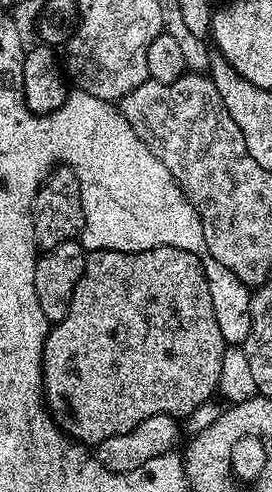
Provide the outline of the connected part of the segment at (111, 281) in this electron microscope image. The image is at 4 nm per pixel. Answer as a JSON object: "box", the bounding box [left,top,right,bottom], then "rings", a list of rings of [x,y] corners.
{"box":[43,246,227,447],"rings":[[[155,246],[153,250],[138,253],[124,253],[117,250],[95,250],[85,259],[83,275],[79,283],[75,283],[75,291],[71,297],[71,307],[67,315],[50,328],[43,347],[43,400],[58,426],[74,442],[82,446],[96,447],[103,439],[111,439],[111,435],[123,435],[131,431],[143,419],[151,419],[151,415],[171,415],[178,419],[188,418],[200,406],[210,400],[209,396],[217,393],[219,371],[223,367],[223,355],[227,348],[227,339],[223,331],[219,331],[219,322],[215,320],[215,307],[211,303],[211,287],[207,283],[205,268],[200,256],[191,251],[180,250],[179,247]]]}

